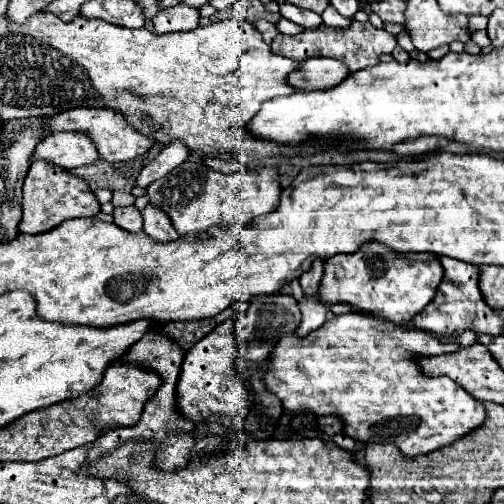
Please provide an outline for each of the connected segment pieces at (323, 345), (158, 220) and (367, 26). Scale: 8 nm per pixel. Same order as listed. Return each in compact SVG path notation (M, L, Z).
M349 313L327 319L321 329L311 331L307 337L297 337L295 333L281 337L269 355L263 381L265 387L279 397L283 409L291 413L311 411L317 413L317 417L335 415L343 419L343 433L351 439L363 445L391 443L397 445L405 457L413 457L449 445L485 421L481 401L473 399L447 377L425 377L415 365L415 357L441 355L457 349L457 343L441 343L423 331L407 331L367 313Z
M147 205L143 209L143 231L157 243L169 243L177 241L179 235L171 225L171 219L161 209L155 209L153 205Z
M353 21L347 29L333 29L329 25L319 25L317 29L303 29L299 35L277 35L271 43L273 53L293 59L293 61L305 61L309 57L329 57L345 63L349 71L359 71L365 67L373 67L379 63L379 57L383 53L393 53L397 41L391 33L385 29L377 29L371 23L359 23Z

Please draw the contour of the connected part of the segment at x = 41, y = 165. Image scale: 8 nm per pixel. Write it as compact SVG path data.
M37 161L29 167L29 173L25 177L25 185L23 185L23 221L19 225L21 233L45 233L53 227L57 227L59 223L67 221L67 219L75 219L75 217L95 217L99 213L99 203L93 195L93 191L89 189L89 185L67 173L57 169L51 163L45 161Z

